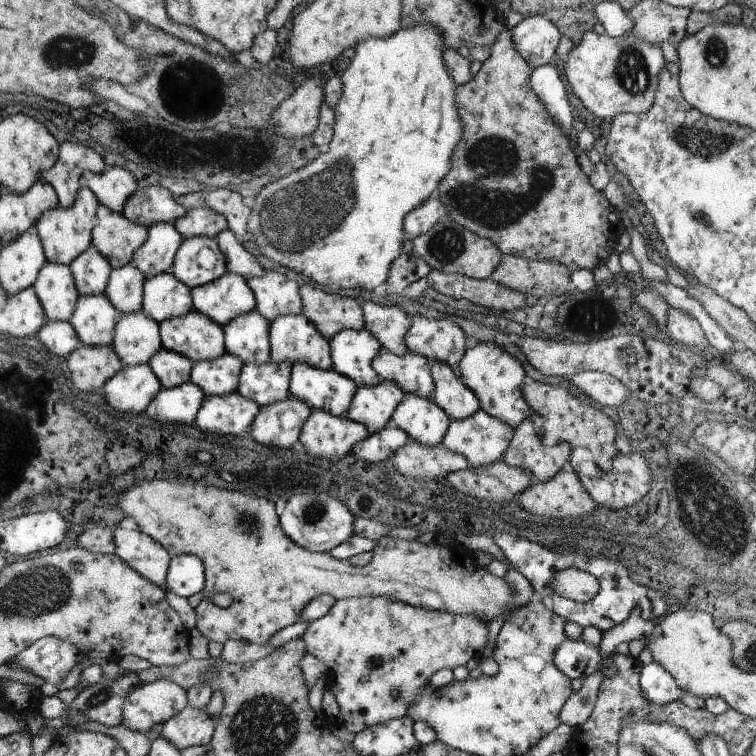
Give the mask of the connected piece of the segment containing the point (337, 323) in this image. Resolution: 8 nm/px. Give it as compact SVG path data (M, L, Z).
M304 284L299 287L299 293L303 304L303 314L318 328L318 332L330 340L336 332L346 329L359 330L365 328L364 315L360 302L349 296L342 297L342 292L327 293L320 288L315 288L311 284Z

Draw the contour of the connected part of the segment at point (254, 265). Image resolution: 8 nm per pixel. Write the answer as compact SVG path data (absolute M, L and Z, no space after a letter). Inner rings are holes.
M230 228L222 230L216 236L216 240L226 259L227 272L234 272L244 280L263 275L265 269L262 268L258 259L242 246Z

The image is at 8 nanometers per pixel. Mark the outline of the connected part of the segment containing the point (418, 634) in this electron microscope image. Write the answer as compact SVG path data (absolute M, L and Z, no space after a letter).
M360 596L335 600L326 616L310 622L302 640L307 652L327 666L330 682L326 689L336 698L340 724L356 734L365 728L408 716L411 704L434 673L464 667L474 656L481 657L488 644L488 631L488 626L473 616L414 607L385 596Z

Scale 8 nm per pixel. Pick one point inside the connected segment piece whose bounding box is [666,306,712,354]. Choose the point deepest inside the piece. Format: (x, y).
(683, 329)

